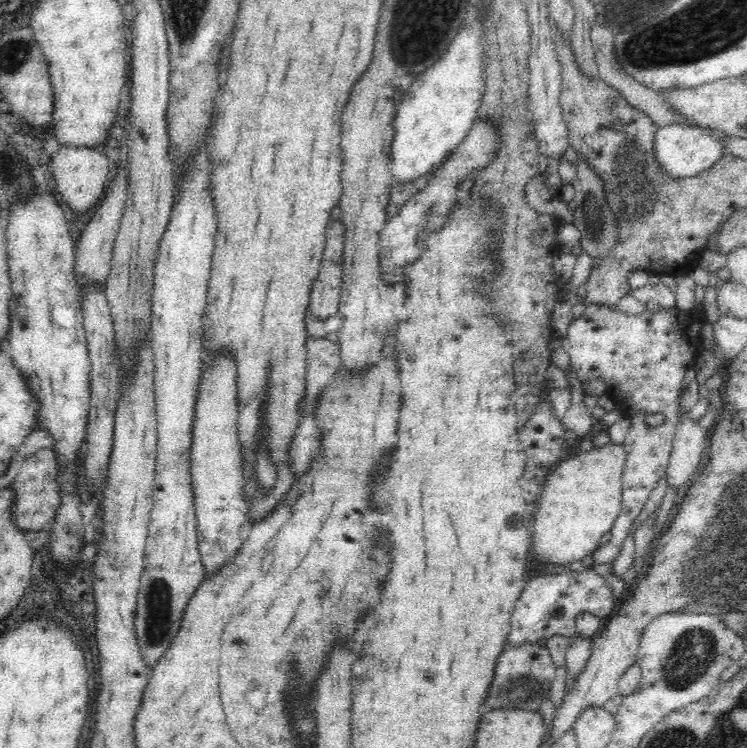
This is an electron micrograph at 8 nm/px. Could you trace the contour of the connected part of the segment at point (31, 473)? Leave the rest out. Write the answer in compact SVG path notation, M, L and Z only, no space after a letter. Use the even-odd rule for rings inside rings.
M43 448L28 458L23 458L20 471L10 482L15 500L11 506L11 513L16 528L20 532L34 532L47 528L60 506L60 495L57 477L56 455L53 449Z

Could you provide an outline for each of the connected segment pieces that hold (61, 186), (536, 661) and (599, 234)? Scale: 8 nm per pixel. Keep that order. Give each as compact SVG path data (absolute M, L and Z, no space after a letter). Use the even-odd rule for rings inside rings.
M60 144L58 154L51 162L51 172L56 181L56 188L64 202L72 208L72 212L82 214L88 212L92 206L97 206L98 200L106 188L106 174L108 173L108 157L102 148L76 148Z
M544 642L524 643L518 646L507 643L497 658L494 680L488 690L488 698L484 702L484 708L494 710L520 707L530 711L538 711L542 701L549 698L556 669L557 666Z
M578 154L577 175L572 182L575 195L572 200L574 220L572 224L580 230L580 245L593 259L605 257L612 249L616 240L615 214L612 212L603 189L602 179L583 161Z

